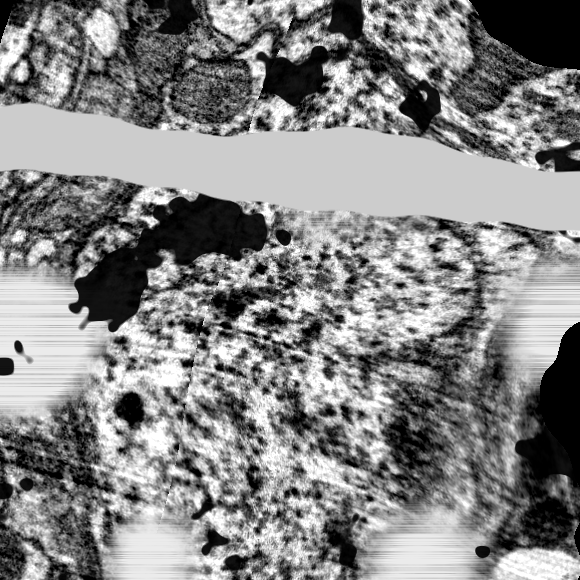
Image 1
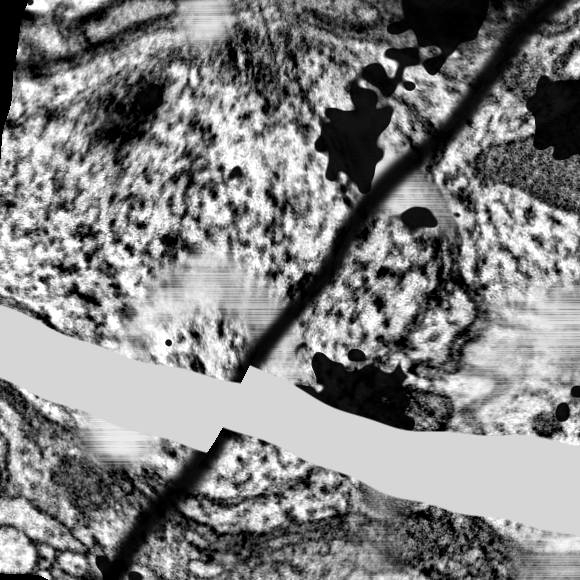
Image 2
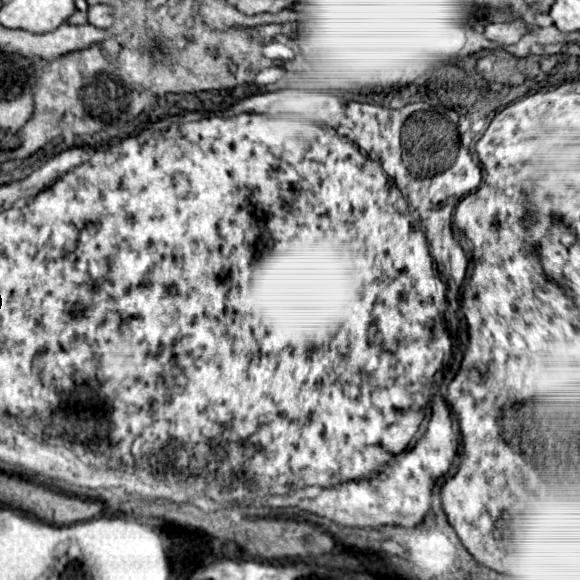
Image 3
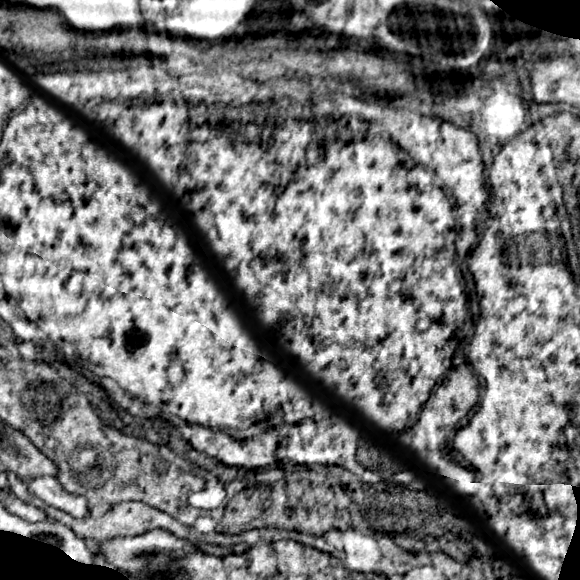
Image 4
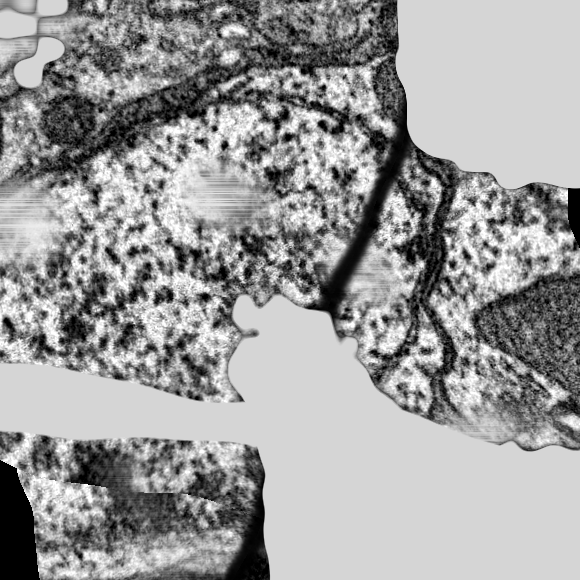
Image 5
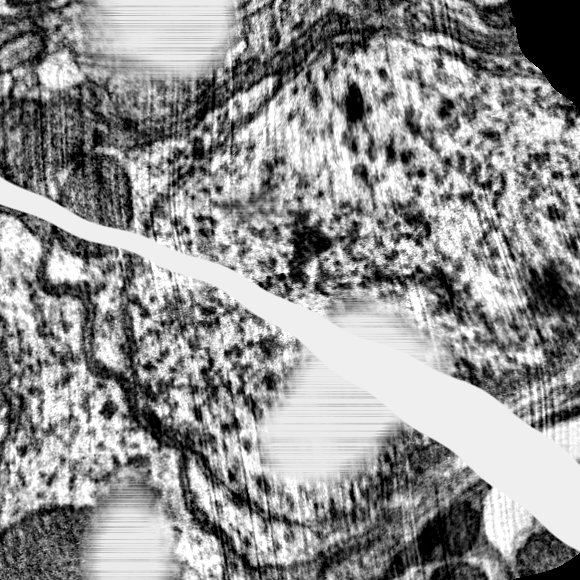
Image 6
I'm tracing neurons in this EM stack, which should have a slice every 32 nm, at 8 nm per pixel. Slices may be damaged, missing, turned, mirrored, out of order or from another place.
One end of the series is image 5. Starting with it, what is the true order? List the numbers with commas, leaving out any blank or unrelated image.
5, 3, 2, 6, 1, 4

